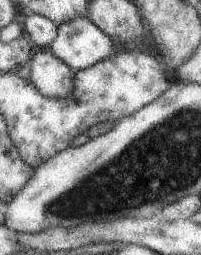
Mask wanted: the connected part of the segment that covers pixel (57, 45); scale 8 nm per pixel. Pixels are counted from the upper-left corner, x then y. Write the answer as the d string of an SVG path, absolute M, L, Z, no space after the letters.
M87 16L59 24L55 39L49 44L49 49L53 55L56 55L61 61L64 61L71 69L74 69L75 72L91 67L115 52L133 50L134 52L158 55L156 54L156 48L150 41L150 36L147 35L147 37L143 37L137 44L123 46L121 43L117 43L109 38L108 35L100 27L97 27Z

